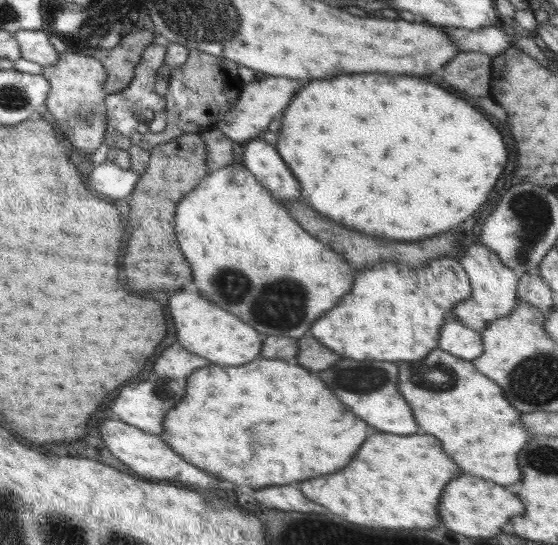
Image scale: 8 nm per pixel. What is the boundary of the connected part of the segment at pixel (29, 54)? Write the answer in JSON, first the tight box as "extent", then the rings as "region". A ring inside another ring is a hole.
{"extent":[16,31,60,66],"region":[[[16,31],[16,40],[20,48],[20,57],[28,61],[50,66],[58,61],[60,53],[54,49],[52,39],[44,31]]]}

